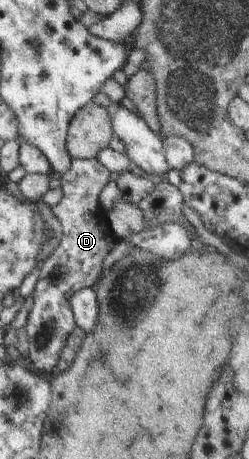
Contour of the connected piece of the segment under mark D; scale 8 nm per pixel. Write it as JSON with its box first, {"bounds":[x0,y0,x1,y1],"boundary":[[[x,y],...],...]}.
{"bounds":[24,158,117,375],"boundary":[[[97,158],[72,159],[69,170],[58,176],[63,197],[56,206],[51,207],[51,211],[61,222],[63,236],[57,249],[41,265],[39,280],[33,290],[33,308],[24,327],[29,340],[27,361],[39,373],[49,375],[57,367],[66,339],[76,328],[70,306],[71,295],[83,288],[91,289],[99,281],[104,270],[105,256],[116,245],[117,238],[109,228],[103,216],[104,210],[98,203],[99,194],[110,183],[109,176],[111,172]]]}

